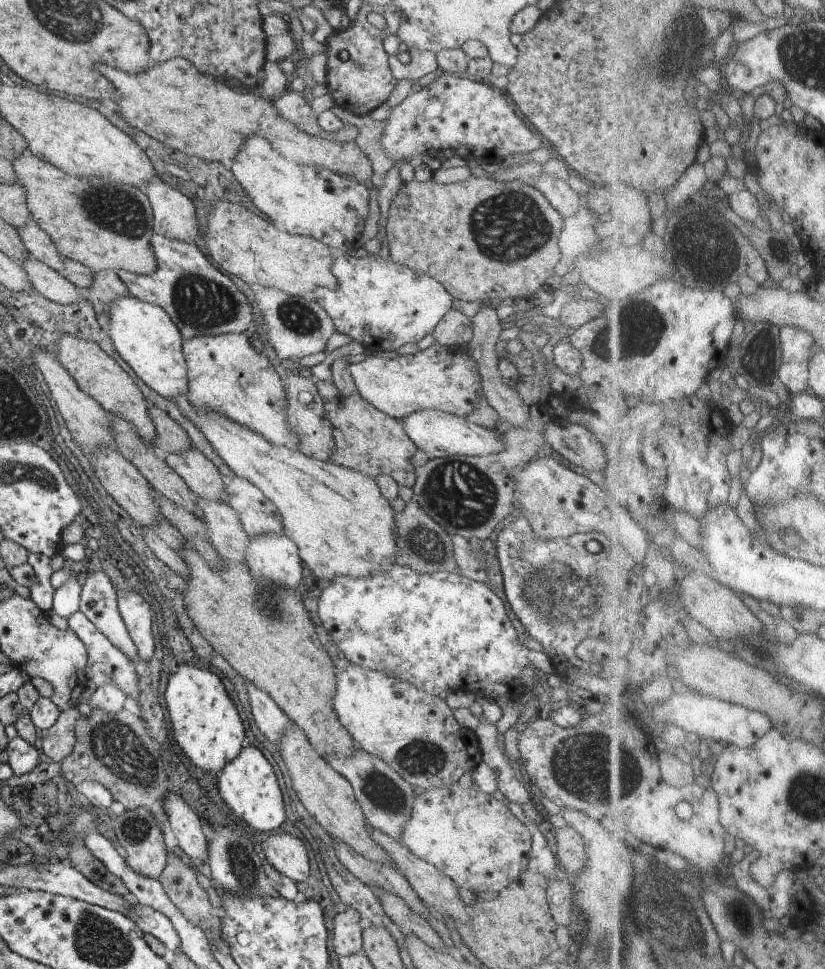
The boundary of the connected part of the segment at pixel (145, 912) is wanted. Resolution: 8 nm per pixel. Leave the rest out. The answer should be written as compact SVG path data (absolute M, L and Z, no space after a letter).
M135 900L130 902L135 905L130 906L130 914L127 914L127 916L134 920L134 924L142 930L144 935L152 934L152 936L161 940L168 950L181 950L182 942L177 935L177 930L166 916Z

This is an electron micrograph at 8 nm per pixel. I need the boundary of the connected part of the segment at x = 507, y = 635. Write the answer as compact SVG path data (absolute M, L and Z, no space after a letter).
M394 563L390 570L382 570L382 572L376 572L376 574L370 574L368 578L336 576L334 580L330 581L330 586L326 586L320 592L320 598L318 598L318 618L320 618L326 630L330 632L330 636L332 636L336 646L342 650L344 656L352 664L368 668L368 670L377 670L382 672L382 674L392 675L394 678L400 678L404 682L417 686L418 690L429 692L432 696L438 697L440 692L446 692L446 690L469 690L476 693L476 695L495 701L498 695L504 695L505 692L512 690L512 686L520 684L520 674L522 674L522 670L526 668L526 662L528 662L526 660L526 652L528 650L522 648L522 644L518 642L516 630L510 618L508 618L508 614L506 614L504 602L486 586L486 583L474 581L469 577L461 575L459 572L430 572L430 574L422 574L412 570L409 566Z

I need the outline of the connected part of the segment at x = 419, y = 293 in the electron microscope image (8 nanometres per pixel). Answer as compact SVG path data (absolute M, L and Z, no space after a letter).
M345 252L343 256L335 259L332 274L338 280L338 288L319 288L312 297L333 320L336 331L350 336L360 344L366 344L366 347L376 346L378 342L386 340L386 346L392 344L390 348L393 351L403 344L420 342L424 336L432 335L435 326L456 306L453 296L442 283L430 276L414 272L407 266L396 264L391 257L386 260L379 255L370 254L362 258Z

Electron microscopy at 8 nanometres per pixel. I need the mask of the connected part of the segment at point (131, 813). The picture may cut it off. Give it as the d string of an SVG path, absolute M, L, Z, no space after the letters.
M142 806L134 809L126 809L121 815L116 816L113 821L113 828L116 836L118 836L116 838L118 842L114 846L124 856L126 864L134 872L138 872L142 876L158 879L164 868L166 868L168 854L164 844L162 830L156 824L156 818L152 816L152 812L146 810L146 808L142 808Z

